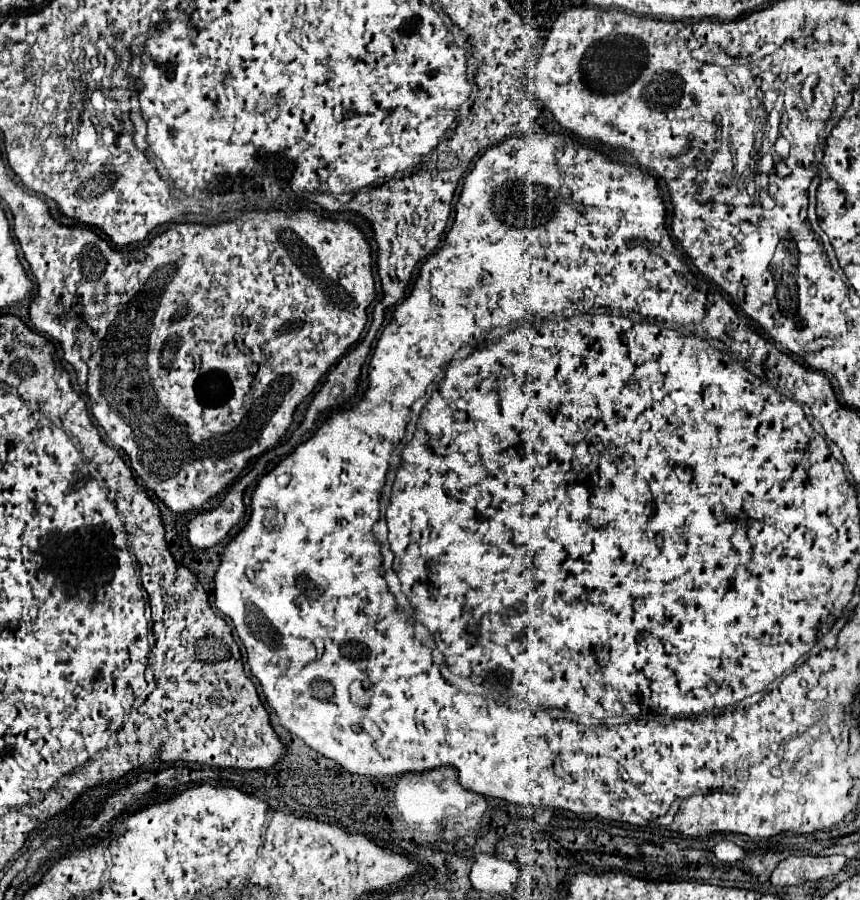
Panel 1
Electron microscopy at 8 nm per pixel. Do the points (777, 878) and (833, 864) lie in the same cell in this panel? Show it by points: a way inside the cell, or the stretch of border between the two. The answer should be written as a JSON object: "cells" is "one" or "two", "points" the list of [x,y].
{"cells":"one","points":[[829,871]]}

